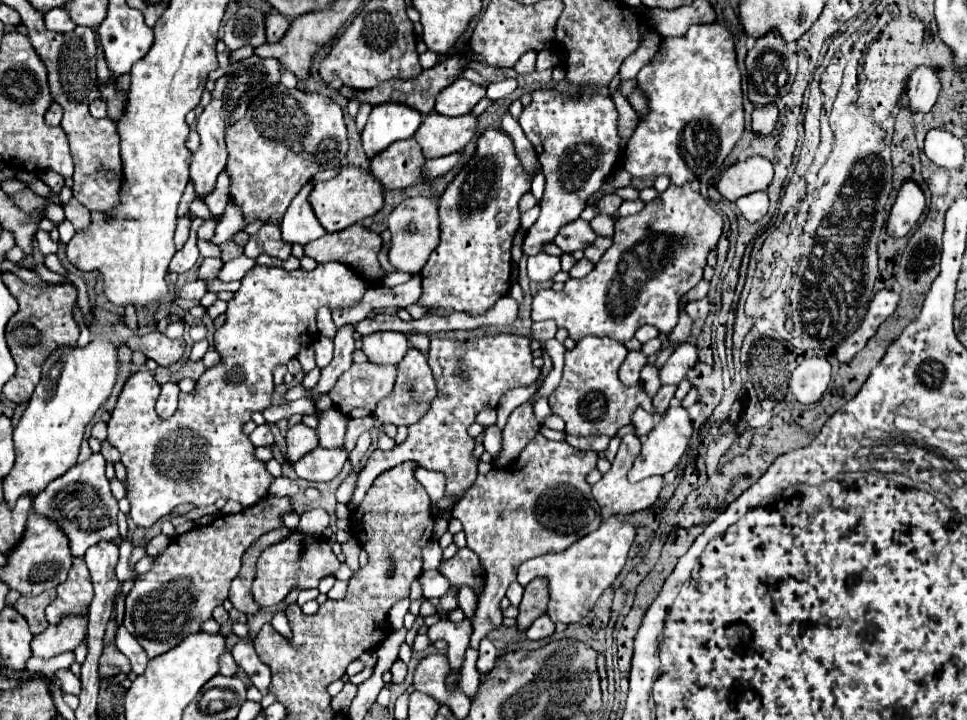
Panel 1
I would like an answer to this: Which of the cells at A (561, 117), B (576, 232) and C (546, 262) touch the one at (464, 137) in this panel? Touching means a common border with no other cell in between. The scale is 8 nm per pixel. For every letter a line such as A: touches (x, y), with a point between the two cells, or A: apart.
A: apart
B: apart
C: apart

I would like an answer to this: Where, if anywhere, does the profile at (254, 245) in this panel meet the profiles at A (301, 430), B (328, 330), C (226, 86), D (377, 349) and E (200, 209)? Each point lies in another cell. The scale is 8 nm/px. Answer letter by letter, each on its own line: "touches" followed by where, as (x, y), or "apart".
A: apart
B: apart
C: apart
D: apart
E: apart

